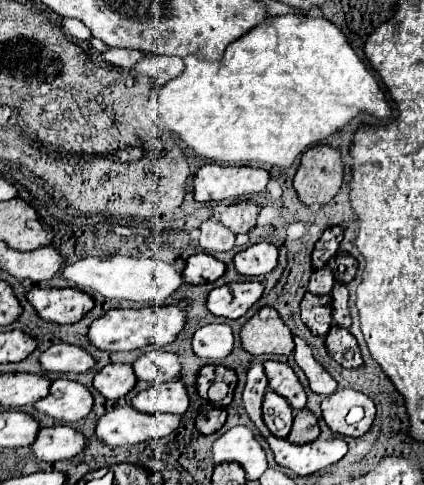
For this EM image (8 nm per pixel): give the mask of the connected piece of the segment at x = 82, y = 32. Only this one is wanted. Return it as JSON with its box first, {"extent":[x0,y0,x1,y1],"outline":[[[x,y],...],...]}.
{"extent":[62,20,92,40],"outline":[[[62,20],[62,28],[76,40],[90,40],[92,32],[78,20]]]}

